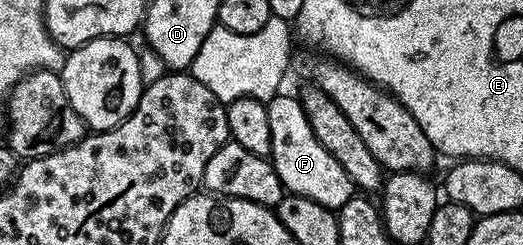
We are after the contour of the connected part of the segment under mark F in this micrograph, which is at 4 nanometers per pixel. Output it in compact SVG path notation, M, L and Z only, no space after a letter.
M280 93L266 100L269 113L269 137L271 138L271 164L275 167L277 177L290 194L309 197L309 201L317 201L317 205L325 205L338 209L347 204L356 194L355 183L329 157L329 152L313 137L313 129L305 117L305 109L294 94Z

